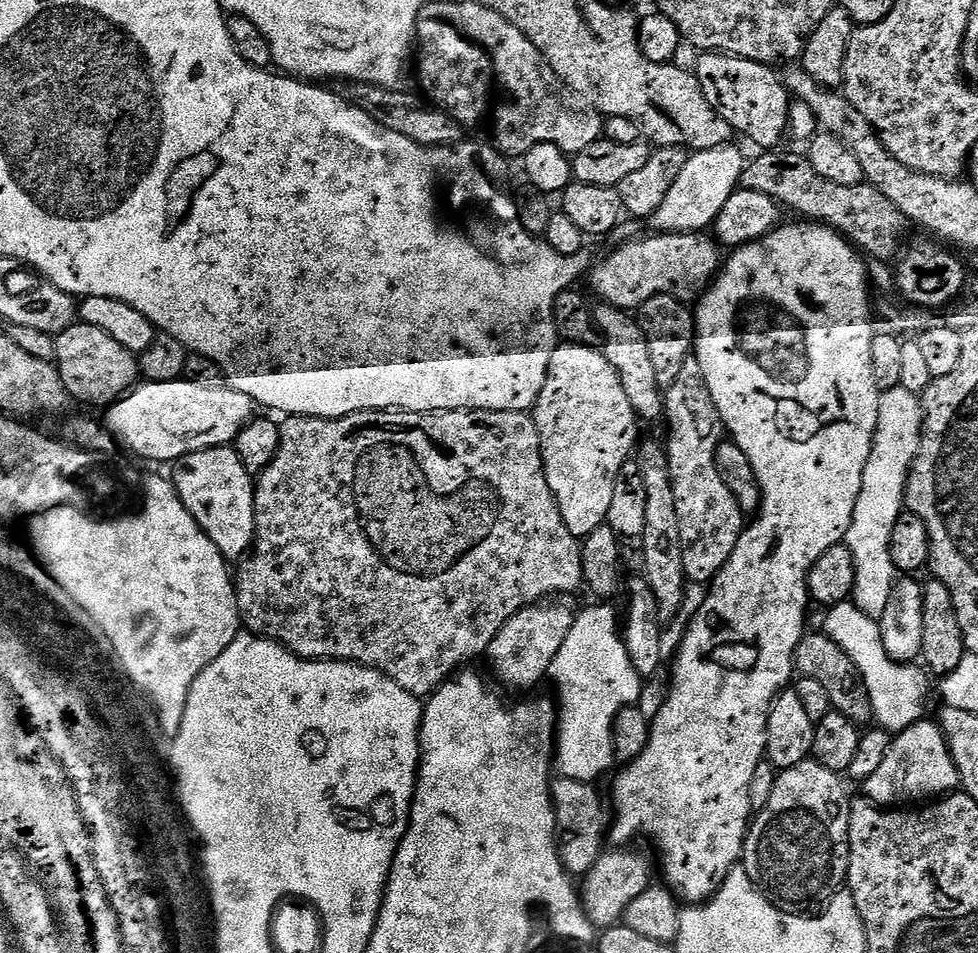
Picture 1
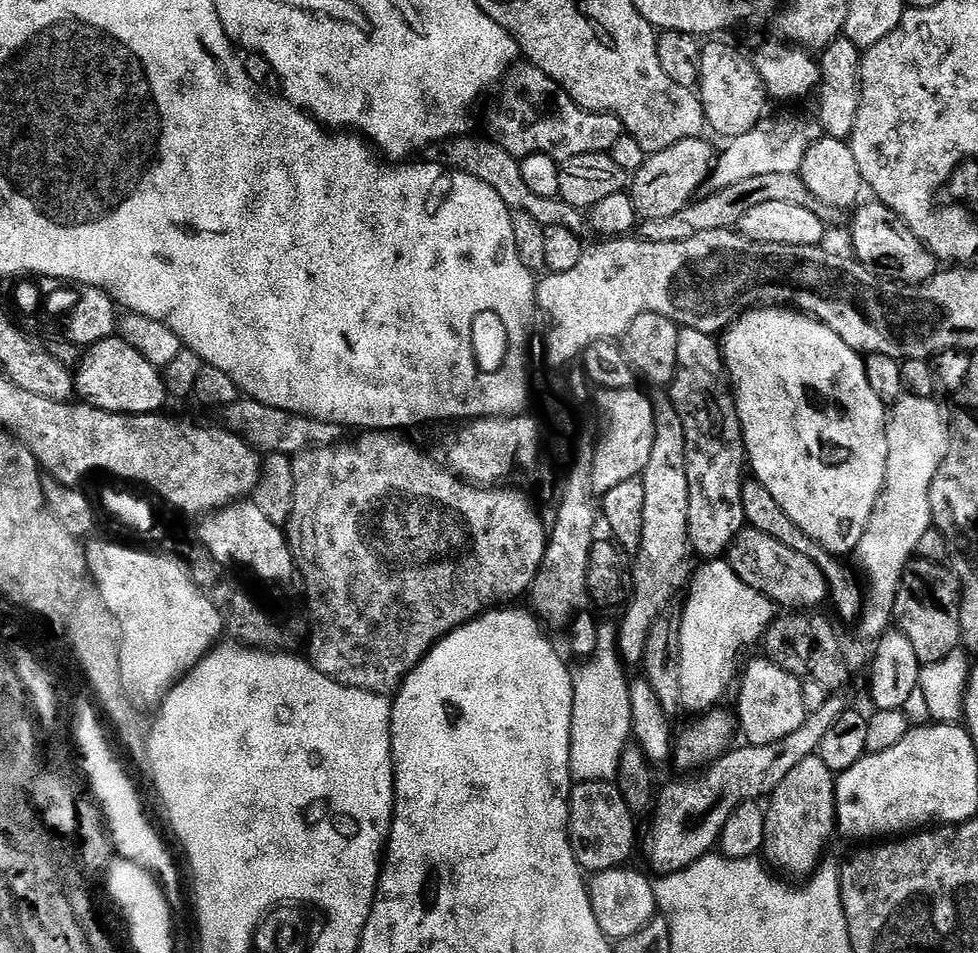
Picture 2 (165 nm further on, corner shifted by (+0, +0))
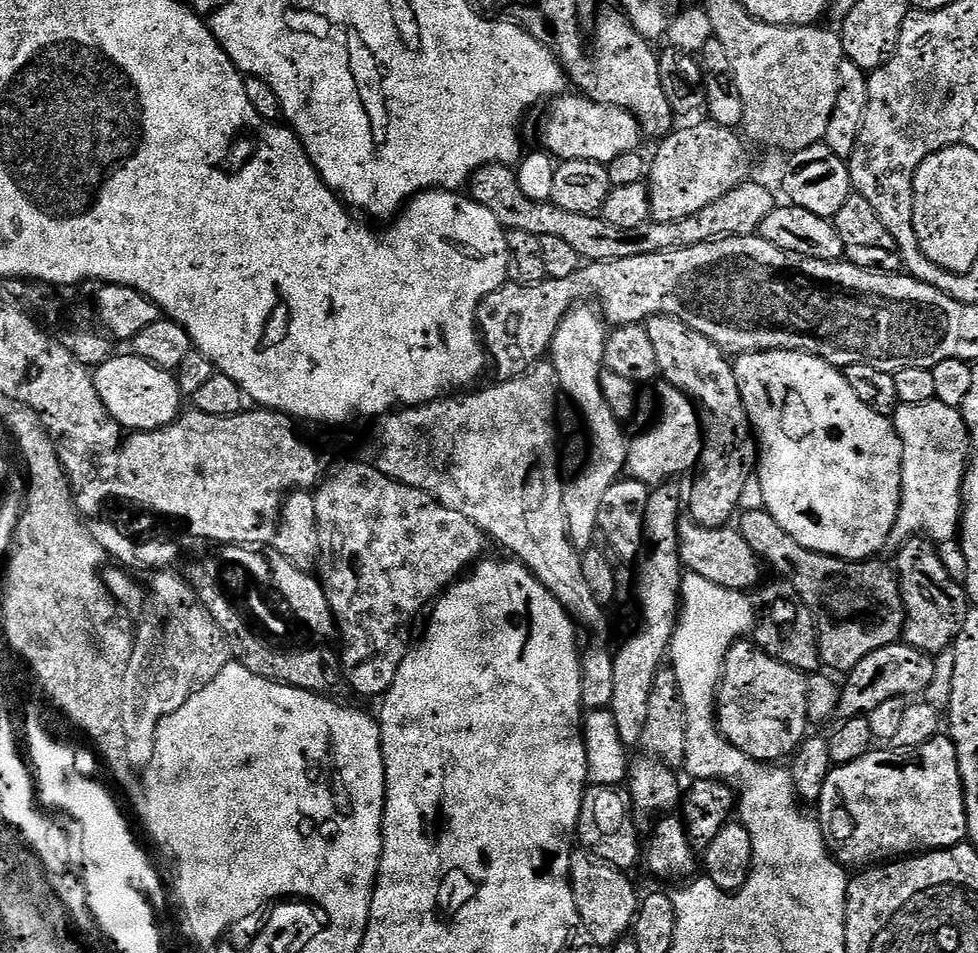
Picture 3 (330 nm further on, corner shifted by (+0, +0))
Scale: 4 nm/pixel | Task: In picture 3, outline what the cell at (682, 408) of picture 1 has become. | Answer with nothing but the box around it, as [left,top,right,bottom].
[646,316,758,528]

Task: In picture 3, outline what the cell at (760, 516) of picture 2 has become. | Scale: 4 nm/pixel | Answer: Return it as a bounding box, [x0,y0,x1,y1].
[738,507,904,674]

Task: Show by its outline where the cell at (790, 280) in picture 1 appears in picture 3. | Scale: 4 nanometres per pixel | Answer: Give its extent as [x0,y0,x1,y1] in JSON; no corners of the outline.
[734,350,904,562]

